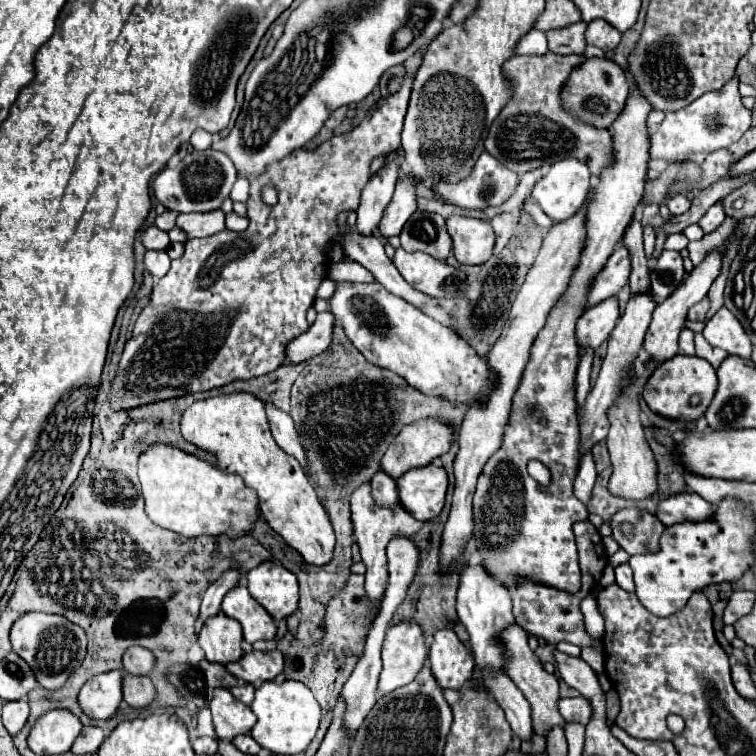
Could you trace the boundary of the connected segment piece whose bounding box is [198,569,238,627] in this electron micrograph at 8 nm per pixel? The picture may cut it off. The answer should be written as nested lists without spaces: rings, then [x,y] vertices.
[[[234,569],[226,571],[218,581],[214,581],[206,593],[204,593],[204,599],[202,599],[202,605],[200,605],[200,615],[198,615],[198,627],[202,627],[210,617],[218,615],[220,611],[220,603],[224,599],[224,595],[234,587],[238,585],[238,573]]]

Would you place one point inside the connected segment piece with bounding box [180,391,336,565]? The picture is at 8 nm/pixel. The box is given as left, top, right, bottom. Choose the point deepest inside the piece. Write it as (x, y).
(233, 425)

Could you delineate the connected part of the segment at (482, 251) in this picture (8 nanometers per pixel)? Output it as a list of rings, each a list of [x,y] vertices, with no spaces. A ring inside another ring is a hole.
[[[452,215],[446,219],[446,225],[454,241],[454,257],[460,263],[482,265],[492,257],[496,235],[490,221]]]

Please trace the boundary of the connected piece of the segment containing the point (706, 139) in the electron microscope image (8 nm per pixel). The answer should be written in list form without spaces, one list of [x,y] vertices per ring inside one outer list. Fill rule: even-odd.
[[[734,75],[722,89],[708,91],[688,107],[674,113],[666,113],[664,121],[650,135],[650,157],[678,165],[698,153],[710,153],[736,143],[750,127],[750,111],[740,101],[738,85],[740,79],[738,75]]]

